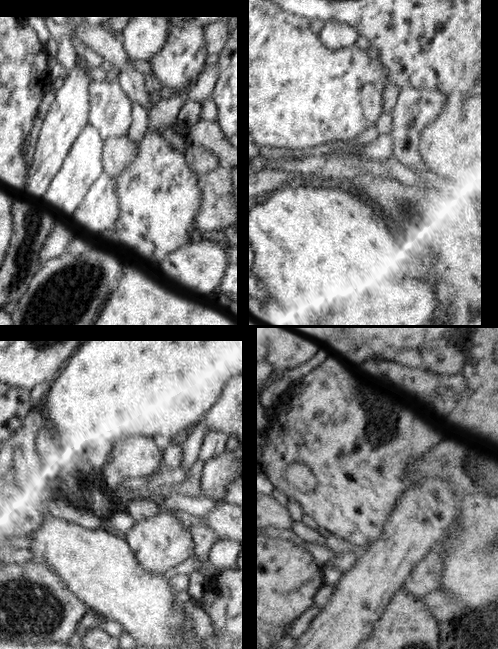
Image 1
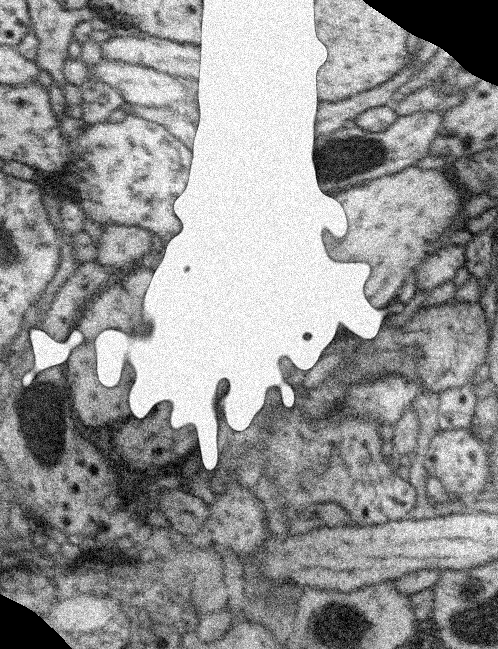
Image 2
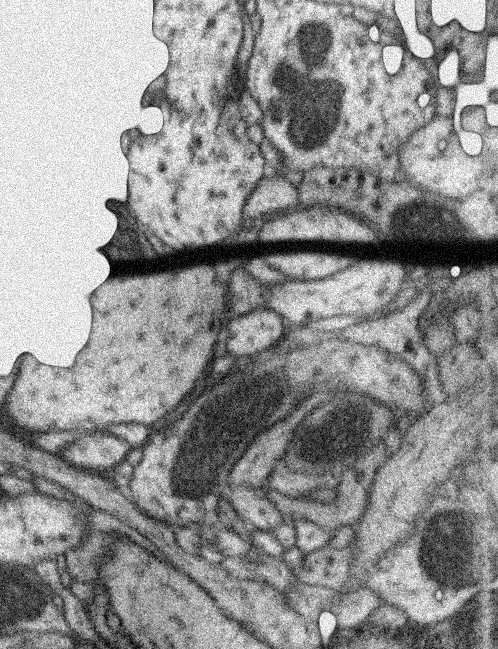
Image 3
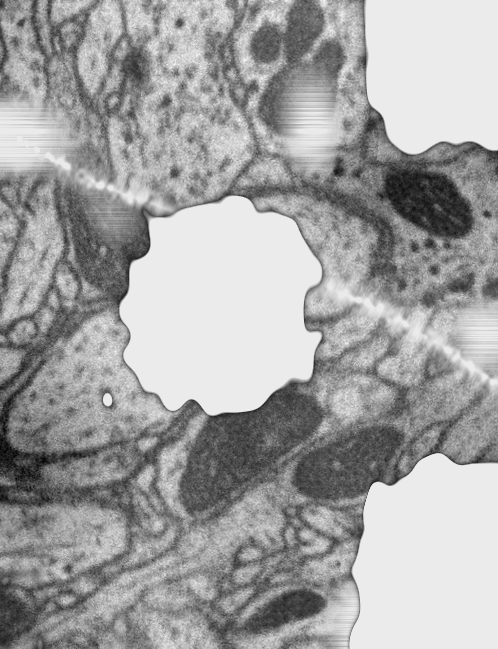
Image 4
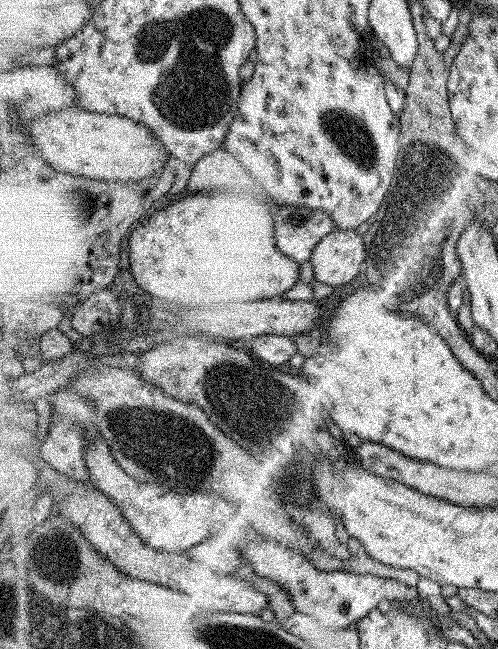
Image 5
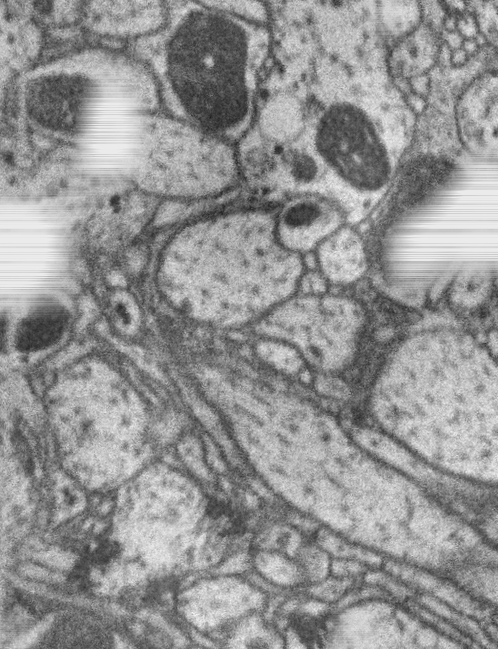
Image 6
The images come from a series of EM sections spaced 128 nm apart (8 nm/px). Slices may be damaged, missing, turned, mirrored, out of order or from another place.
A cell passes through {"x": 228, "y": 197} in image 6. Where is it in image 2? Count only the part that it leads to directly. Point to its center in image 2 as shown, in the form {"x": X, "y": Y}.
{"x": 121, "y": 245}

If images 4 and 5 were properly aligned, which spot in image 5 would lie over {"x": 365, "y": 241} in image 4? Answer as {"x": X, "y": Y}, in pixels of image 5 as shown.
{"x": 125, "y": 241}

